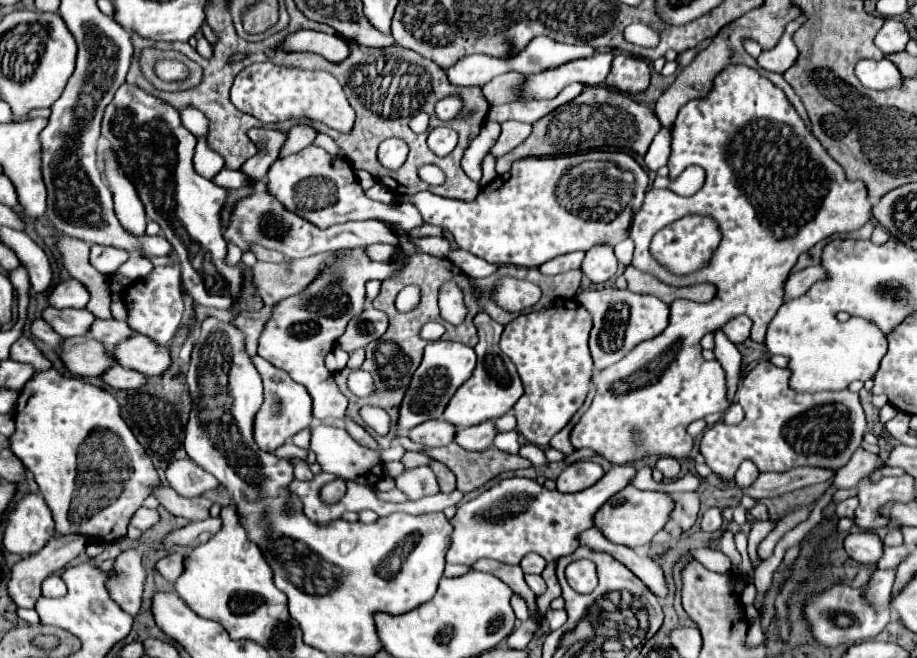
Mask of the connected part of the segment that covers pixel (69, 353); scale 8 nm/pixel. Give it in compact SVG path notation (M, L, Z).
M85 335L63 339L59 345L59 359L69 369L69 373L73 373L77 377L99 377L103 371L107 371L107 367L113 365L113 361L107 357L107 349L99 341L85 337Z

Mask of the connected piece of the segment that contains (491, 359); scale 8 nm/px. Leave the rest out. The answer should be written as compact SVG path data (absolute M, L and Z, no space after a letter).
M479 313L475 317L475 325L479 331L479 343L475 345L477 353L477 367L473 375L457 389L457 393L451 397L449 405L445 407L445 421L449 421L455 427L473 427L483 421L493 421L501 415L505 415L513 403L523 395L523 385L517 375L517 369L511 359L499 349L499 339L503 333L503 327L495 323L487 313Z

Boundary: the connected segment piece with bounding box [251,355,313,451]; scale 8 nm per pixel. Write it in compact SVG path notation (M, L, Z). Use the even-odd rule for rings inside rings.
M257 355L251 357L251 361L257 367L257 371L263 379L263 387L267 391L265 411L259 411L259 417L255 419L255 443L259 443L259 447L263 447L263 451L275 451L289 437L303 431L305 427L311 427L311 421L313 421L313 417L311 417L311 397L305 391L305 387L295 383L291 377L287 377L285 371L273 367L271 363L267 363L265 359L261 359Z

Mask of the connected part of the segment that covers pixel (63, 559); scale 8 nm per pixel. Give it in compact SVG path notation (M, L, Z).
M67 535L67 539L51 539L41 551L17 561L11 569L11 577L7 581L7 593L13 599L13 603L17 607L25 607L25 609L33 609L35 601L41 597L41 583L45 577L49 577L51 573L63 569L71 559L75 559L87 545L87 539L79 539L79 535Z

